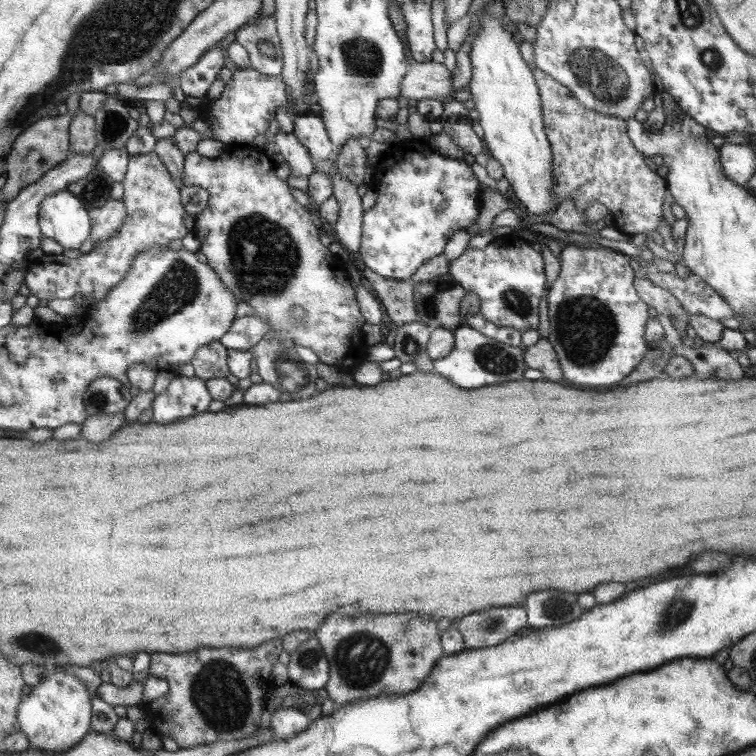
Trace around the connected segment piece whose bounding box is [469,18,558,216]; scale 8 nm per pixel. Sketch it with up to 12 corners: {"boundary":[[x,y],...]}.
{"boundary":[[502,20],[469,86],[485,152],[532,216],[558,207],[541,97]]}

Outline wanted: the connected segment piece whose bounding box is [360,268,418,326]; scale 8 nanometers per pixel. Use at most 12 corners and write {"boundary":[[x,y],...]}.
{"boundary":[[360,274],[394,326],[418,320],[411,280]]}

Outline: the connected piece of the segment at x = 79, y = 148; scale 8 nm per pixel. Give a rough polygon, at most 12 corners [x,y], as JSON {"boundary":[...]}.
{"boundary":[[85,112],[69,124],[70,155],[97,146],[96,119]]}

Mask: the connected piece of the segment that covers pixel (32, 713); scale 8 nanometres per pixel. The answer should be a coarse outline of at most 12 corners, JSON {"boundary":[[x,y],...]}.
{"boundary":[[73,673],[46,674],[18,708],[30,747],[55,753],[91,731]]}

